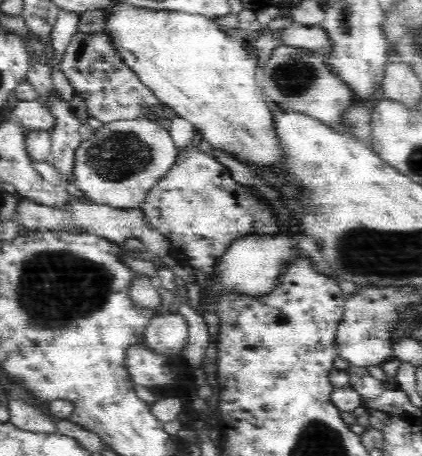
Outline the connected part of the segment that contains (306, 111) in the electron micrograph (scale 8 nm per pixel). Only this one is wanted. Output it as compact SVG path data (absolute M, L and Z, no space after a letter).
M293 45L277 46L269 60L259 68L259 81L264 95L276 111L306 115L336 132L351 136L354 124L346 120L346 113L357 104L355 87L343 81L328 60L316 51Z

